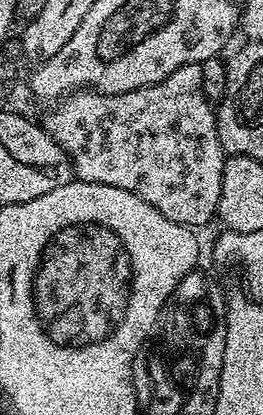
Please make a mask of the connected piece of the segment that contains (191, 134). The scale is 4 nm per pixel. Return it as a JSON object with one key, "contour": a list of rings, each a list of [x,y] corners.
{"contour":[[[200,63],[183,65],[163,81],[122,95],[103,95],[92,89],[78,89],[64,96],[50,111],[53,112],[43,119],[43,126],[69,154],[73,174],[80,182],[127,189],[147,201],[147,205],[159,209],[163,217],[184,227],[200,229],[204,223],[214,222],[227,156],[219,141],[214,104],[203,93]]]}

